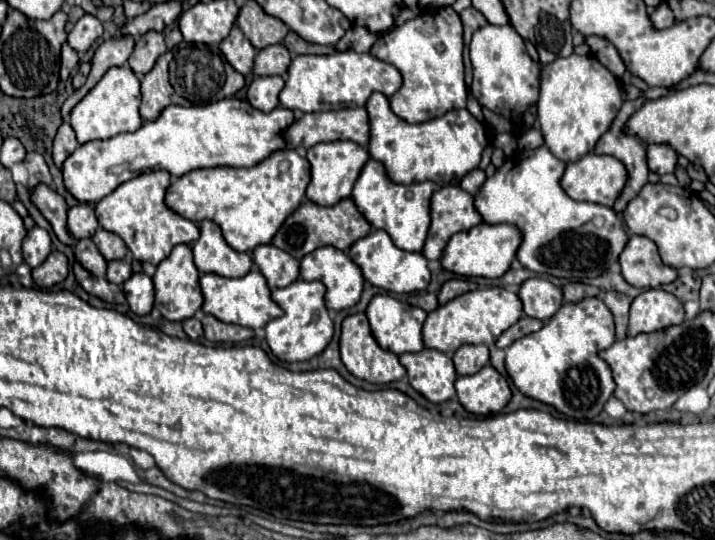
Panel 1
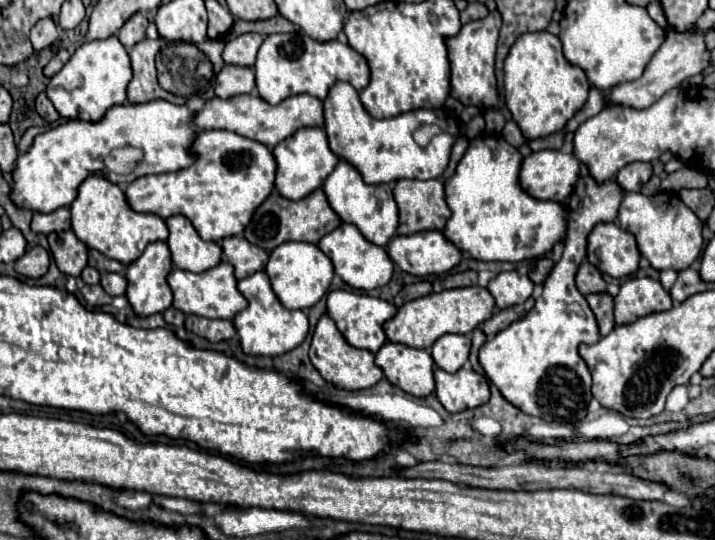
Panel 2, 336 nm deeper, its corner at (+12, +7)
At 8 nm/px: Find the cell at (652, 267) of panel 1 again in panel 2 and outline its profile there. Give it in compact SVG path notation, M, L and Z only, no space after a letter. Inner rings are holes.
M614 222L598 224L588 236L588 262L612 278L634 274L640 258L636 238Z

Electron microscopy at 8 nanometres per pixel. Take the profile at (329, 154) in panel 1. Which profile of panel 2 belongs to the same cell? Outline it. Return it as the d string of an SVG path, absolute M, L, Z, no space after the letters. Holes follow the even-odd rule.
M300 128L288 140L282 140L274 150L274 158L278 162L276 170L276 190L288 200L302 200L308 192L314 192L324 184L328 174L336 168L338 156L332 152L328 144L328 136L324 128Z

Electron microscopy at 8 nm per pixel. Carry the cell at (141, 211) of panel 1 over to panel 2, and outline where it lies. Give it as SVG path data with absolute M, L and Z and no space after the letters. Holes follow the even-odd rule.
M100 174L88 176L80 184L78 196L72 202L70 210L72 210L72 230L74 230L74 234L88 248L96 248L98 252L104 252L104 256L114 258L122 264L130 264L136 258L140 258L144 248L150 242L168 238L168 226L160 216L140 214L140 212L132 210L128 200L126 200L126 194L120 190L120 186L112 184L106 176L100 176Z

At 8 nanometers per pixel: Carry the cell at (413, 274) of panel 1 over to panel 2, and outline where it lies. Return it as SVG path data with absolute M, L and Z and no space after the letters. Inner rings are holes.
M340 224L336 230L332 230L328 236L324 236L318 246L332 260L334 272L346 284L350 284L356 290L382 288L382 286L386 286L392 280L394 262L388 256L388 252L382 246L376 246L376 244L368 242L354 224Z

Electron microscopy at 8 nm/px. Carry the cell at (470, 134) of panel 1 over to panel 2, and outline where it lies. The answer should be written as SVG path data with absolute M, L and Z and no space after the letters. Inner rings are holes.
M336 82L330 88L328 98L324 100L324 120L326 120L324 128L326 128L326 134L328 134L330 148L332 148L332 152L336 152L336 156L348 160L362 174L362 178L364 178L366 184L384 184L384 182L396 182L396 180L402 180L402 178L428 180L428 178L440 178L442 176L442 172L448 166L450 148L452 148L454 140L458 138L460 126L446 112L442 112L442 110L430 110L426 122L438 122L442 128L440 128L440 134L436 134L428 146L420 148L412 140L412 132L416 130L416 116L420 116L420 112L416 114L416 110L410 110L406 114L398 114L398 116L392 116L392 118L382 118L382 120L372 118L366 112L366 108L362 106L360 96L358 96L358 90L352 88L352 84L348 84L348 82Z

